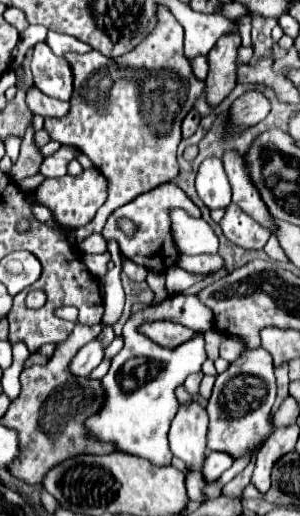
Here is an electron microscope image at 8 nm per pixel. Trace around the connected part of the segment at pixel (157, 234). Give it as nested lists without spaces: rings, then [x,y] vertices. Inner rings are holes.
[[[165,183],[165,185],[159,185],[159,189],[151,189],[151,193],[143,193],[143,197],[135,197],[135,201],[127,203],[127,205],[119,207],[115,213],[111,213],[111,217],[107,219],[107,225],[105,225],[105,229],[103,229],[101,235],[105,237],[105,241],[117,239],[119,247],[121,247],[121,253],[127,259],[131,259],[131,261],[135,261],[139,265],[145,265],[151,271],[163,271],[163,269],[175,265],[175,261],[177,261],[175,241],[171,237],[169,207],[181,207],[187,213],[191,213],[195,217],[201,217],[197,205],[177,185]],[[117,219],[129,219],[135,225],[135,235],[129,237],[121,229],[117,229],[115,227]]]

